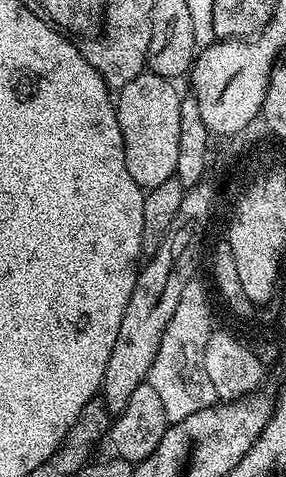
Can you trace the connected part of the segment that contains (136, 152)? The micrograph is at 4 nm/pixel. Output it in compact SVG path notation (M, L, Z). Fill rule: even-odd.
M145 72L134 76L130 84L126 84L115 95L116 119L118 128L122 132L122 144L124 145L124 159L130 176L134 176L141 190L147 192L158 188L158 184L166 184L166 180L175 178L178 168L178 136L182 136L182 97L181 91L176 91L177 83L170 78L163 78L151 72Z

